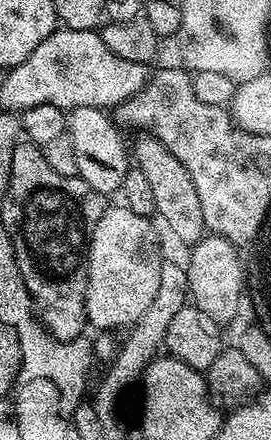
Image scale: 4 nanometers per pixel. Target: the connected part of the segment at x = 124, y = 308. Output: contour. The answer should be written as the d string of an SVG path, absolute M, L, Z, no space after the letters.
M106 207L103 218L95 226L89 239L89 265L87 266L87 282L83 289L83 315L90 325L97 330L128 329L139 318L143 318L155 294L159 291L159 274L163 257L157 249L157 236L145 216L132 212L129 208Z

